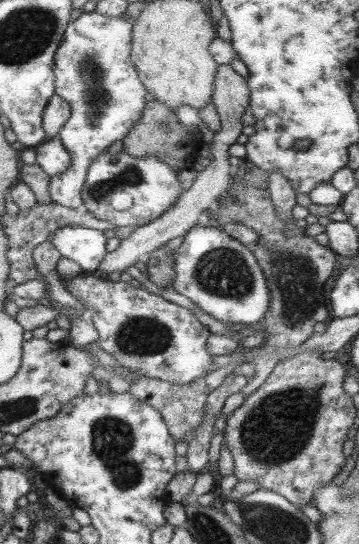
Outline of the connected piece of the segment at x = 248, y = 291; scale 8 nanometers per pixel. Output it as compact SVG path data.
M192 226L183 236L182 242L174 249L172 252L172 270L174 270L174 277L172 277L171 287L172 290L176 291L176 293L188 298L192 303L196 304L198 308L202 310L205 314L208 314L210 317L214 318L218 322L233 324L248 324L252 325L252 323L260 323L264 313L267 311L269 307L270 297L268 294L268 289L266 288L266 279L264 279L264 275L262 273L262 269L258 267L258 263L256 263L256 259L253 255L253 252L248 249L248 247L242 245L239 241L236 241L233 237L230 237L224 233L220 228L215 228L211 226Z

